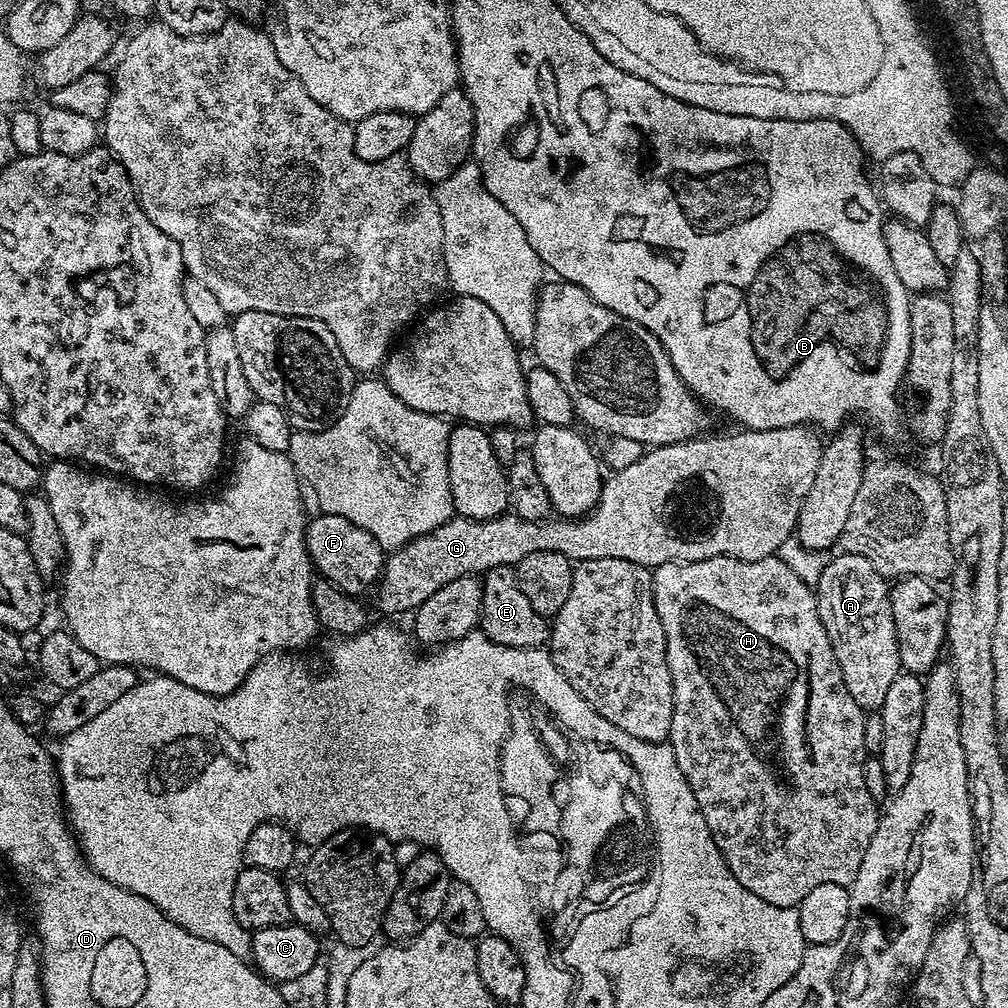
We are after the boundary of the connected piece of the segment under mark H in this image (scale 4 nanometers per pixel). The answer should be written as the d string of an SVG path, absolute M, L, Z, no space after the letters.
M777 555L761 560L719 556L660 564L652 572L652 593L662 630L666 634L666 662L670 666L676 699L667 743L672 745L678 766L686 782L690 782L690 790L694 790L694 798L698 798L702 818L706 818L706 826L730 874L734 874L734 878L738 878L738 882L742 882L742 886L746 886L750 894L758 894L762 902L770 902L770 906L779 908L797 907L802 898L806 898L806 894L814 890L814 886L826 886L826 882L845 886L853 884L858 866L862 866L862 858L866 858L870 838L874 838L880 812L878 803L870 796L863 778L866 759L863 724L866 713L858 706L858 702L854 702L854 698L850 698L850 690L846 690L846 682L842 682L838 658L834 658L826 626L822 626L822 618L818 614L814 588Z

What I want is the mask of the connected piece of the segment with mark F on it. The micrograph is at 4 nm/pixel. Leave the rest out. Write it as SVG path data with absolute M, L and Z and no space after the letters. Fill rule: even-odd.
M316 514L316 517L307 521L304 529L306 550L312 559L315 571L323 579L329 580L338 590L347 596L363 597L363 592L373 587L384 573L386 549L381 544L369 543L370 537L362 526L342 518L338 514Z

